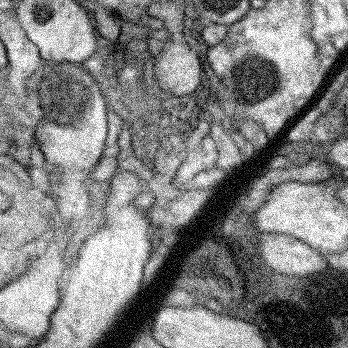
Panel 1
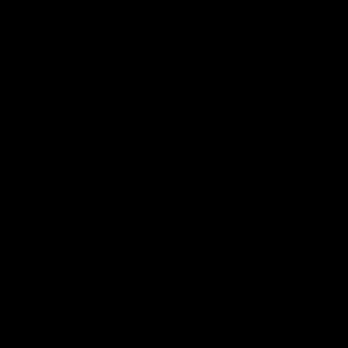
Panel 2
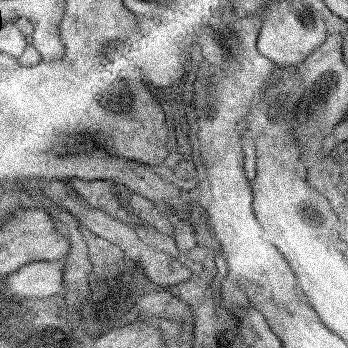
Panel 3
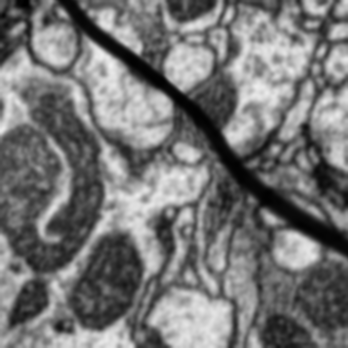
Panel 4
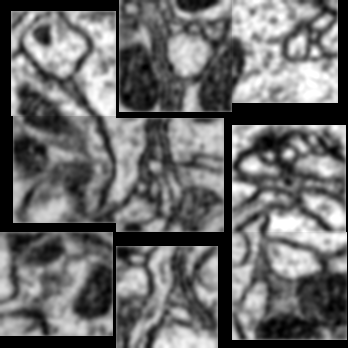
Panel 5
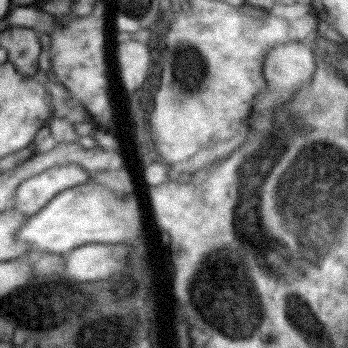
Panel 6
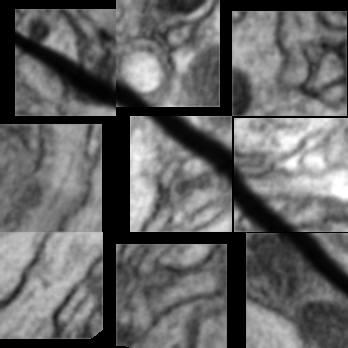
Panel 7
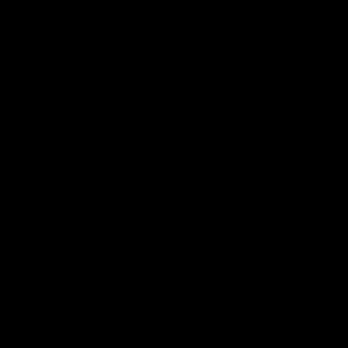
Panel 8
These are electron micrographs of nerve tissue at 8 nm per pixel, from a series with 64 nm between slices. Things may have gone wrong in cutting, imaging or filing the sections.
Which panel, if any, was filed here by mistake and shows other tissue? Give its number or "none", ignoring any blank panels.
none

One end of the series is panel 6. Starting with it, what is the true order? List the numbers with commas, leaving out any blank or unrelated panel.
6, 4, 5, 3, 7, 1

